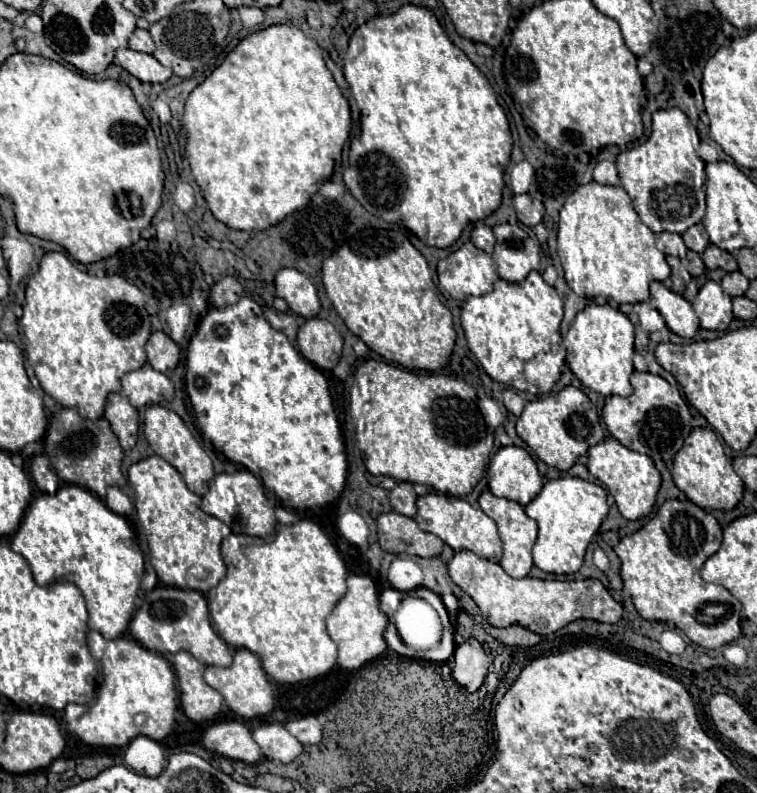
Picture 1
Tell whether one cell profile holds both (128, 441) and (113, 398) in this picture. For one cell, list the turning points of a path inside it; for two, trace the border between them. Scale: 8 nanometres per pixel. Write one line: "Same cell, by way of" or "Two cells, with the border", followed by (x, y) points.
Same cell, by way of (119, 424)

